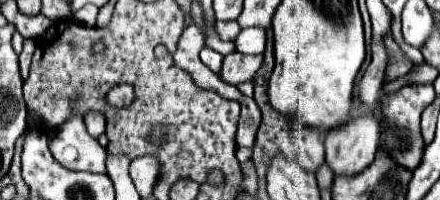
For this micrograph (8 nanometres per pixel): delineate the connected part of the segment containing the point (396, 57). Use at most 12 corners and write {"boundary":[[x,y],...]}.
{"boundary":[[387,37],[391,61],[387,79],[405,75],[413,65],[403,57],[393,37]]}

